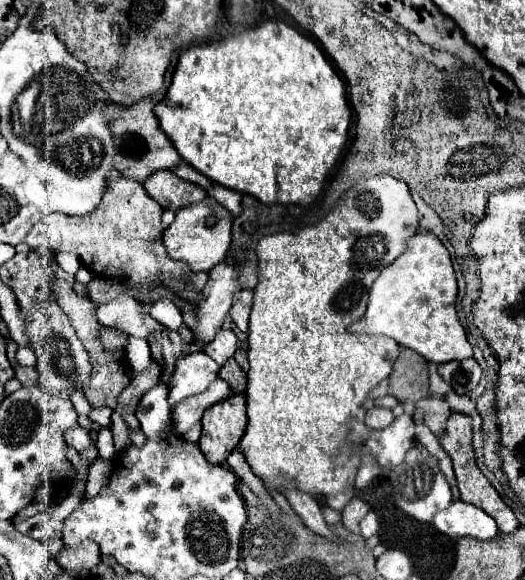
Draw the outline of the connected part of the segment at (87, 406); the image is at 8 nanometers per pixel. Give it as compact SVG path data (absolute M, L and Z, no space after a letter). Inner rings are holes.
M81 385L81 387L72 387L72 392L70 395L70 400L76 410L77 413L83 414L85 416L88 415L88 413L91 411L93 407L91 407L91 404L87 401L86 397L83 397L81 393L73 393L73 391L83 391L83 395L85 395L85 385Z

